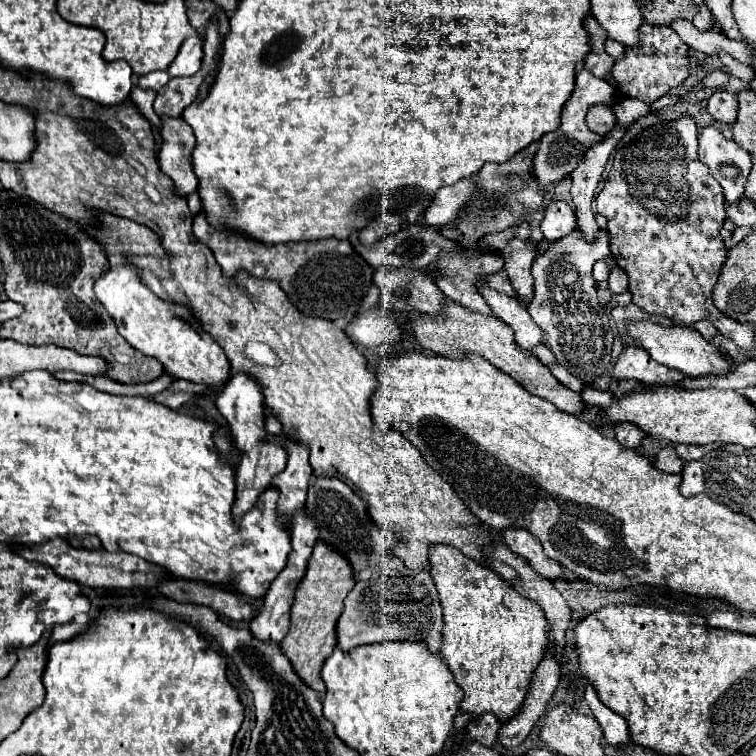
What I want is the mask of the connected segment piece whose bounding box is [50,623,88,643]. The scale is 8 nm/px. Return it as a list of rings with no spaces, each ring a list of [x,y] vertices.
[[[66,623],[66,625],[56,625],[54,631],[52,631],[52,639],[50,643],[56,643],[56,641],[68,641],[72,639],[74,635],[78,635],[80,631],[84,631],[88,625],[78,625],[78,623]]]

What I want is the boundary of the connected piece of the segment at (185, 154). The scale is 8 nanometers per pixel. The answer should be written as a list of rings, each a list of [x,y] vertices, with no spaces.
[[[160,117],[162,119],[162,147],[158,153],[160,169],[174,181],[176,193],[194,193],[198,177],[192,171],[194,135],[190,125],[182,117]]]

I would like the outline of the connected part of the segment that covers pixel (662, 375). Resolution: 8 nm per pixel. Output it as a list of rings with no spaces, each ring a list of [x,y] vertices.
[[[626,345],[624,351],[614,361],[614,367],[610,371],[612,379],[634,379],[642,385],[674,385],[682,381],[682,373],[674,371],[670,367],[664,367],[650,359],[648,351],[640,345]]]

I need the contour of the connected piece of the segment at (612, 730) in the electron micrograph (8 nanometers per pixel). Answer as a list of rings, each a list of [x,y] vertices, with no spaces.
[[[588,683],[586,685],[586,691],[584,691],[584,699],[592,711],[592,715],[596,717],[596,721],[600,723],[602,731],[604,731],[604,737],[608,739],[610,745],[624,745],[628,743],[630,735],[628,735],[628,725],[626,721],[614,713],[612,709],[608,709],[600,699],[598,699],[598,693],[594,691],[594,687]]]

